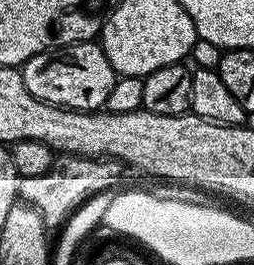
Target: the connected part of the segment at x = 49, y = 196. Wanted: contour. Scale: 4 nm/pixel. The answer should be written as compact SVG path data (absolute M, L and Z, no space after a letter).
M61 155L56 158L55 165L56 167L43 175L22 177L17 182L18 198L39 211L45 228L50 231L60 230L75 210L95 195L112 190L123 172L121 162L99 157Z

